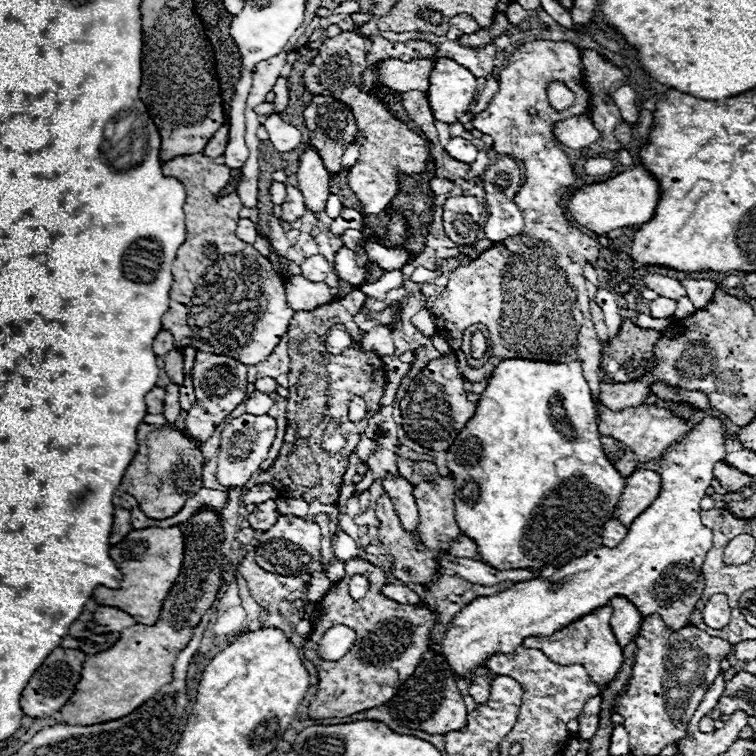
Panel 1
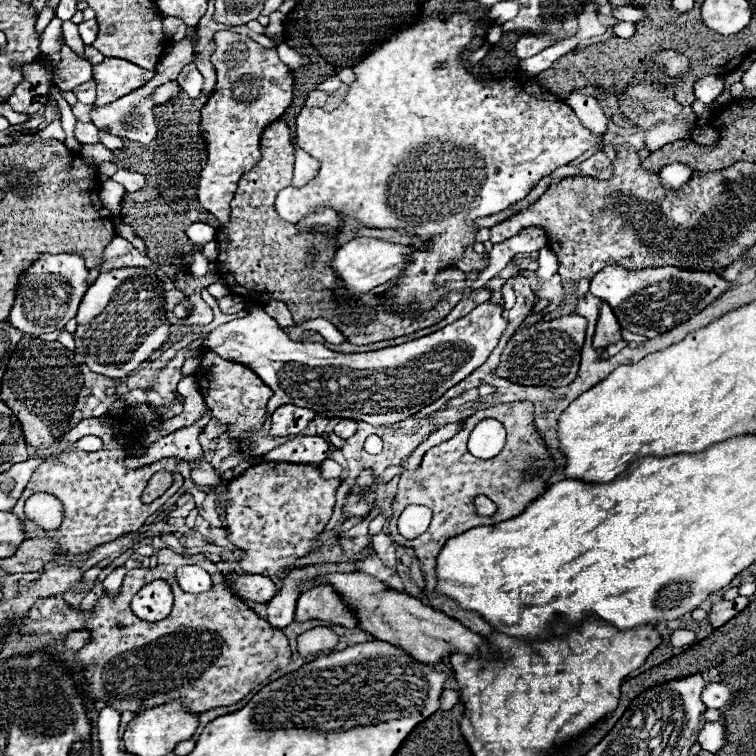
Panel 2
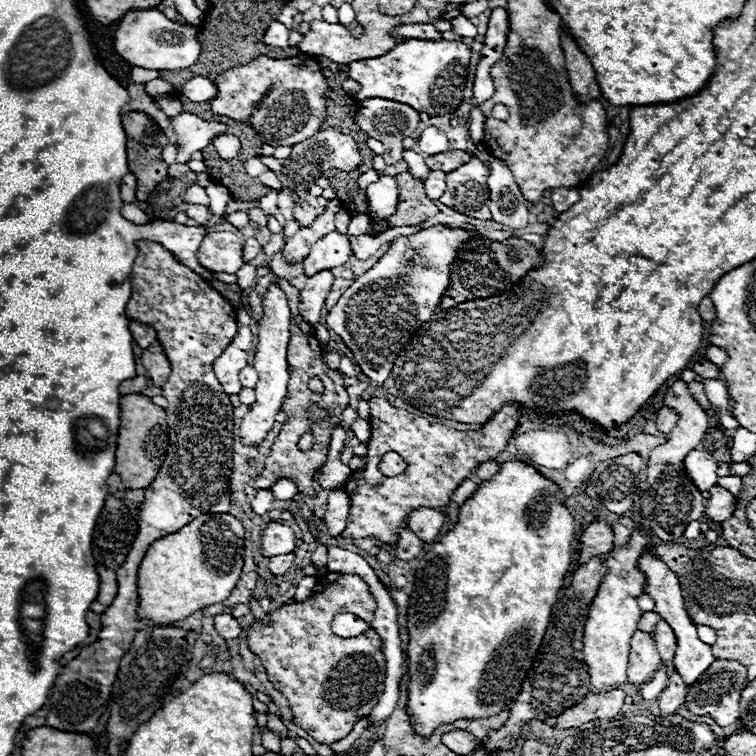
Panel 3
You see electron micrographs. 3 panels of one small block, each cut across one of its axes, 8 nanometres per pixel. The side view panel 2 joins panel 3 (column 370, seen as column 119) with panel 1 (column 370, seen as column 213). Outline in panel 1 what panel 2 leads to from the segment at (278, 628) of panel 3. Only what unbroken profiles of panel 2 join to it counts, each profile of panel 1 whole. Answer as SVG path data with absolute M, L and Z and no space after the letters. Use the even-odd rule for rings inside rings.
M354 558L346 562L346 576L332 584L332 588L320 600L322 616L314 624L312 634L302 644L302 656L316 668L318 690L310 702L310 718L344 718L356 712L364 712L388 702L388 698L396 696L396 690L404 684L408 676L416 670L422 654L430 646L430 630L436 624L436 614L422 606L398 604L390 598L384 598L382 586L390 584L386 572L382 568L370 564L364 558ZM350 574L366 574L370 580L368 594L362 600L352 600L348 596ZM336 624L350 626L356 632L356 642L338 662L324 662L316 654L318 640L324 632Z

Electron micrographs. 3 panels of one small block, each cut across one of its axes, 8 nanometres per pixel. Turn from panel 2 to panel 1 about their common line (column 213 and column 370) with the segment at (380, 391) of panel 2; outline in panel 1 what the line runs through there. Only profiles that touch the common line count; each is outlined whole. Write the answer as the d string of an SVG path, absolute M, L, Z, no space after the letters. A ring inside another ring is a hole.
M376 326L370 332L364 334L362 338L362 346L364 350L372 350L378 356L388 356L394 352L394 344L392 344L392 330L388 326Z

